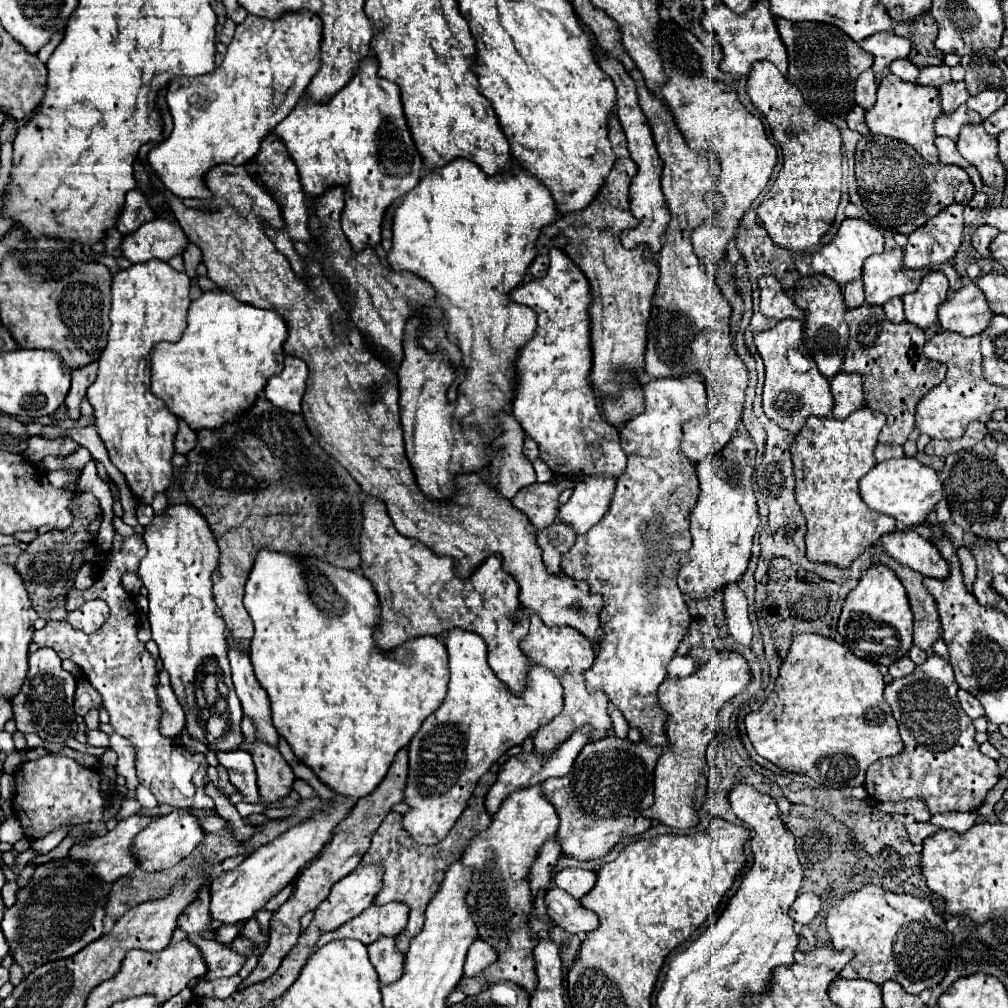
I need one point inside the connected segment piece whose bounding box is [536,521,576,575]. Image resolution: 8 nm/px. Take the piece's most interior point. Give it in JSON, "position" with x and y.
{"position":[551,540]}

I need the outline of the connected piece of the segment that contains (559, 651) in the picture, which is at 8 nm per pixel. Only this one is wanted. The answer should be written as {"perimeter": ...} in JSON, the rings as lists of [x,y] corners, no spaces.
{"perimeter":[[[522,607],[522,611],[528,613],[528,617],[530,617],[530,633],[520,641],[522,651],[528,655],[528,659],[536,659],[536,661],[544,663],[548,669],[552,669],[556,673],[556,677],[562,681],[562,687],[564,687],[564,709],[550,723],[546,723],[544,727],[540,727],[536,731],[534,749],[540,751],[540,753],[548,753],[548,751],[556,749],[572,731],[576,731],[584,723],[590,723],[590,725],[596,727],[596,739],[606,737],[608,731],[612,729],[612,721],[610,721],[608,711],[606,711],[608,695],[604,695],[602,691],[590,693],[584,685],[584,675],[582,675],[594,663],[592,641],[588,637],[584,637],[574,627],[548,627],[530,609]]]}

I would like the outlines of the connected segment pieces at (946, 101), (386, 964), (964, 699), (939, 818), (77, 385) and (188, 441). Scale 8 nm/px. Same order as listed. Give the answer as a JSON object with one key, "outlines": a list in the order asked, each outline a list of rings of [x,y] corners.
{"outlines":[[[[964,81],[960,83],[946,83],[944,87],[940,87],[940,105],[944,109],[944,113],[950,113],[950,111],[956,111],[962,103],[966,103],[970,97],[970,93],[966,91],[966,85]]],[[[380,937],[368,945],[370,963],[374,965],[380,983],[390,983],[400,977],[404,955],[396,949],[396,937]]],[[[958,689],[958,699],[960,699],[960,705],[962,705],[962,709],[964,709],[964,713],[966,713],[968,717],[976,719],[976,717],[984,715],[984,709],[980,707],[980,701],[978,701],[974,695],[968,695],[968,691]]],[[[947,812],[933,815],[930,823],[938,825],[942,829],[952,829],[958,833],[964,833],[975,824],[977,812]]],[[[98,361],[78,367],[78,369],[72,369],[72,387],[66,397],[68,415],[72,419],[80,417],[80,399],[86,395],[86,389],[96,381],[96,371],[98,371]]],[[[178,419],[178,425],[180,425],[180,429],[178,429],[178,435],[176,435],[174,447],[176,447],[176,453],[186,455],[196,445],[196,431],[190,429],[184,419]]]]}

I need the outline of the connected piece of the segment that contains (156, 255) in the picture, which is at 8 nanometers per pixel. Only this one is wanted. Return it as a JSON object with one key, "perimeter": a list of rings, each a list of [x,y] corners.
{"perimeter":[[[154,219],[150,223],[140,225],[134,233],[124,235],[122,239],[122,255],[130,261],[130,263],[144,263],[148,259],[164,259],[168,261],[172,255],[178,255],[184,251],[188,239],[184,235],[184,231],[176,225],[176,223],[168,223],[164,219]]]}

